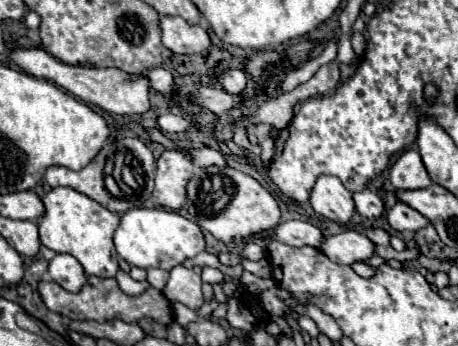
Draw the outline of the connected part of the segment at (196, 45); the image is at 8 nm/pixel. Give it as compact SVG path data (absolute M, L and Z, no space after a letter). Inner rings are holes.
M160 17L162 45L172 53L202 53L210 47L210 37L200 25L188 25L182 17Z

